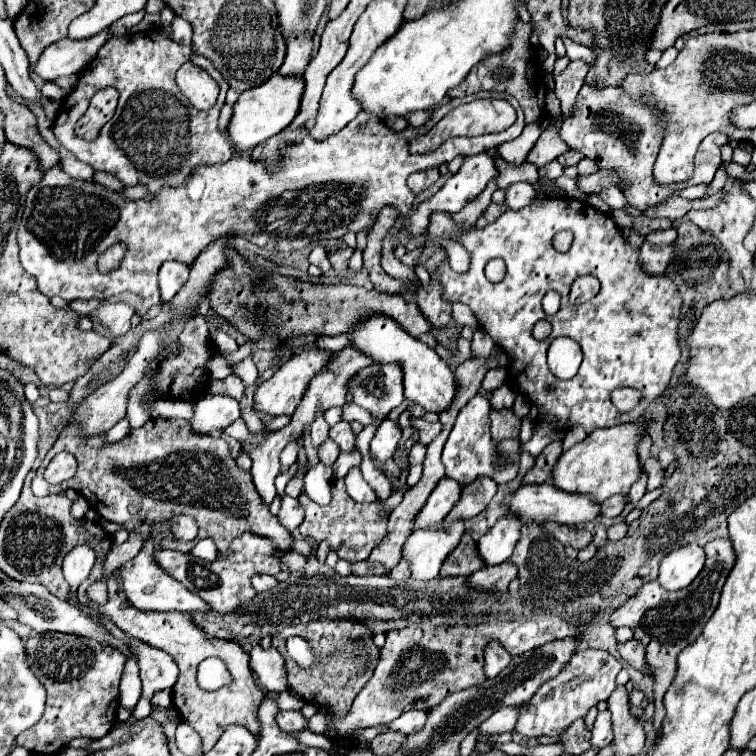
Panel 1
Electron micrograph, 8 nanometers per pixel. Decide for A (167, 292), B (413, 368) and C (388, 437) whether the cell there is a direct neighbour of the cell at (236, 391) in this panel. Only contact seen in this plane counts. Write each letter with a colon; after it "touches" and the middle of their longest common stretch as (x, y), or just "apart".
A: apart
B: apart
C: apart

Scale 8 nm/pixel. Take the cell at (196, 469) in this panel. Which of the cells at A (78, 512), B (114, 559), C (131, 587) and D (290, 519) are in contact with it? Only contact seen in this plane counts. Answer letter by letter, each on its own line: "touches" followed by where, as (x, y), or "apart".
A: touches (86, 499)
B: touches (139, 525)
C: touches (159, 522)
D: touches (282, 524)

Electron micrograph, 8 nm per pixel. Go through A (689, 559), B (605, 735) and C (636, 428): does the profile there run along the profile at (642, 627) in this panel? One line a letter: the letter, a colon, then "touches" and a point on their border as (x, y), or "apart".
A: touches (690, 582)
B: apart
C: apart

